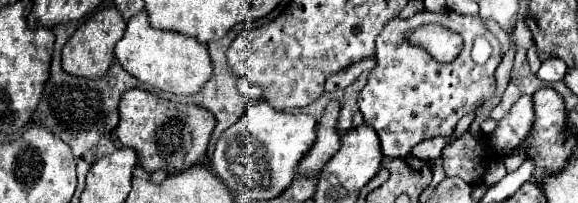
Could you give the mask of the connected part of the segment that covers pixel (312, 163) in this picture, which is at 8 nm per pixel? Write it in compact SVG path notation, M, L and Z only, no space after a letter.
M333 101L325 109L319 125L317 125L317 141L311 147L311 151L305 155L305 159L299 163L299 175L319 175L321 167L337 153L341 147L339 133L335 129L339 117L339 105Z

